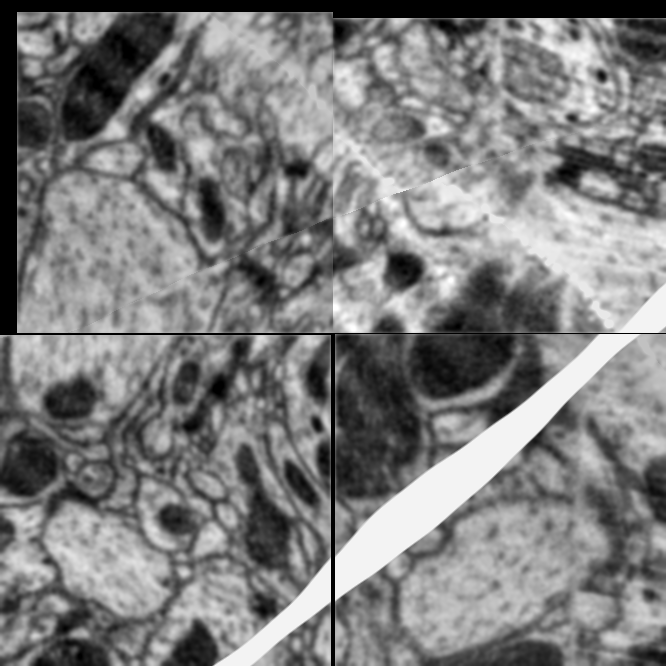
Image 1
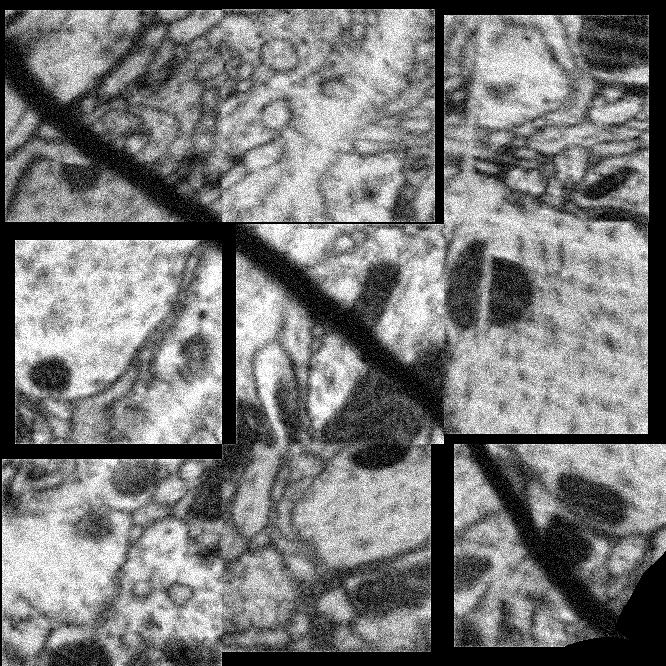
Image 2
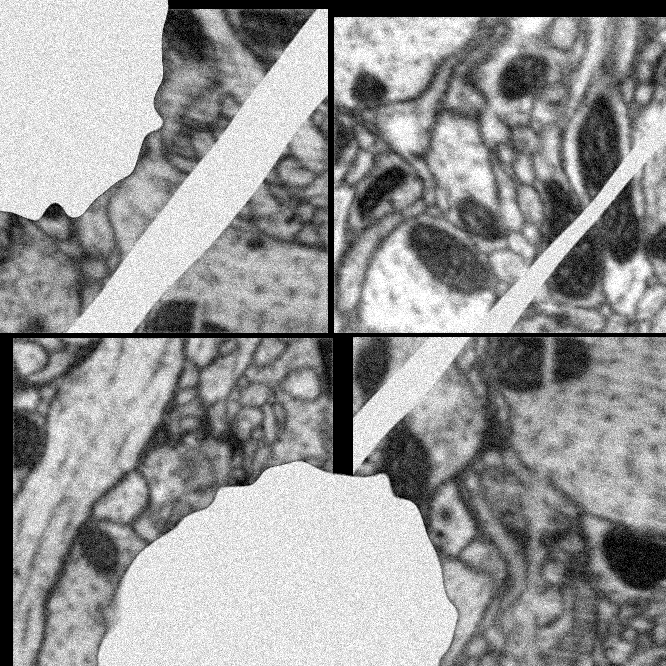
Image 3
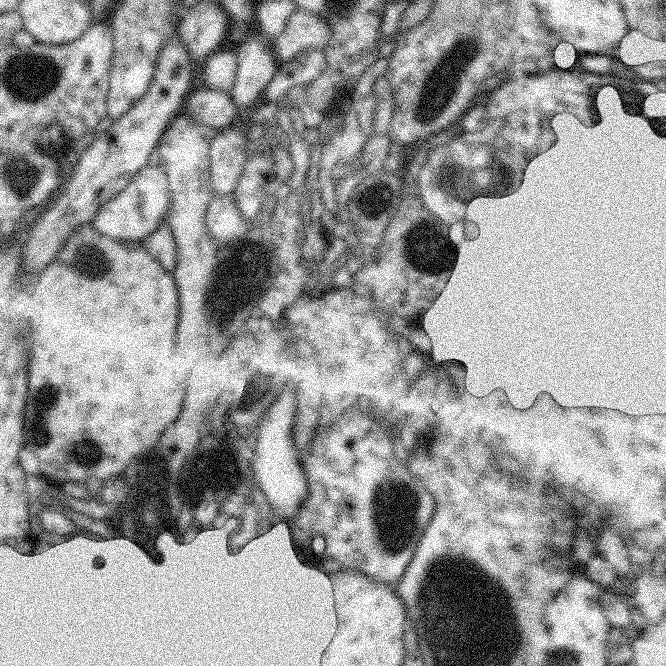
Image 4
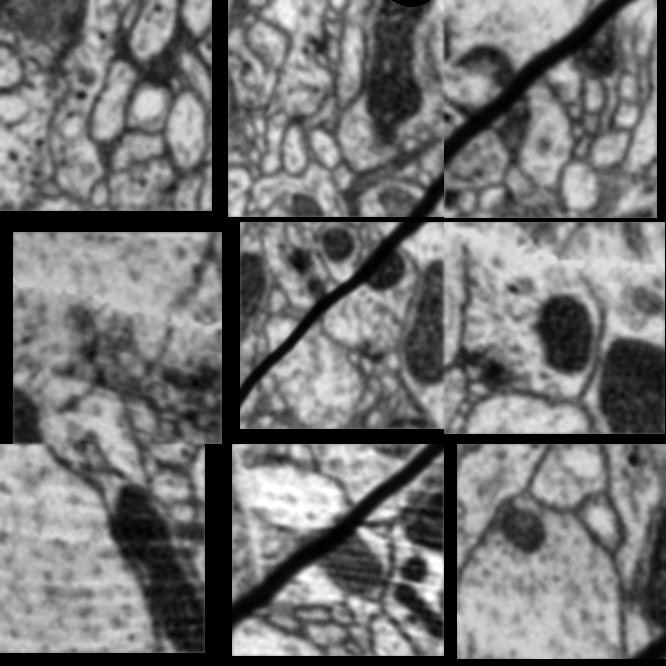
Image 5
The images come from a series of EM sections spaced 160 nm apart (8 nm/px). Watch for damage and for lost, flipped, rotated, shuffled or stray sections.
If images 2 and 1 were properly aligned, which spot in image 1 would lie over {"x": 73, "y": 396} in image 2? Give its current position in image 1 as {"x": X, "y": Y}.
{"x": 101, "y": 425}

